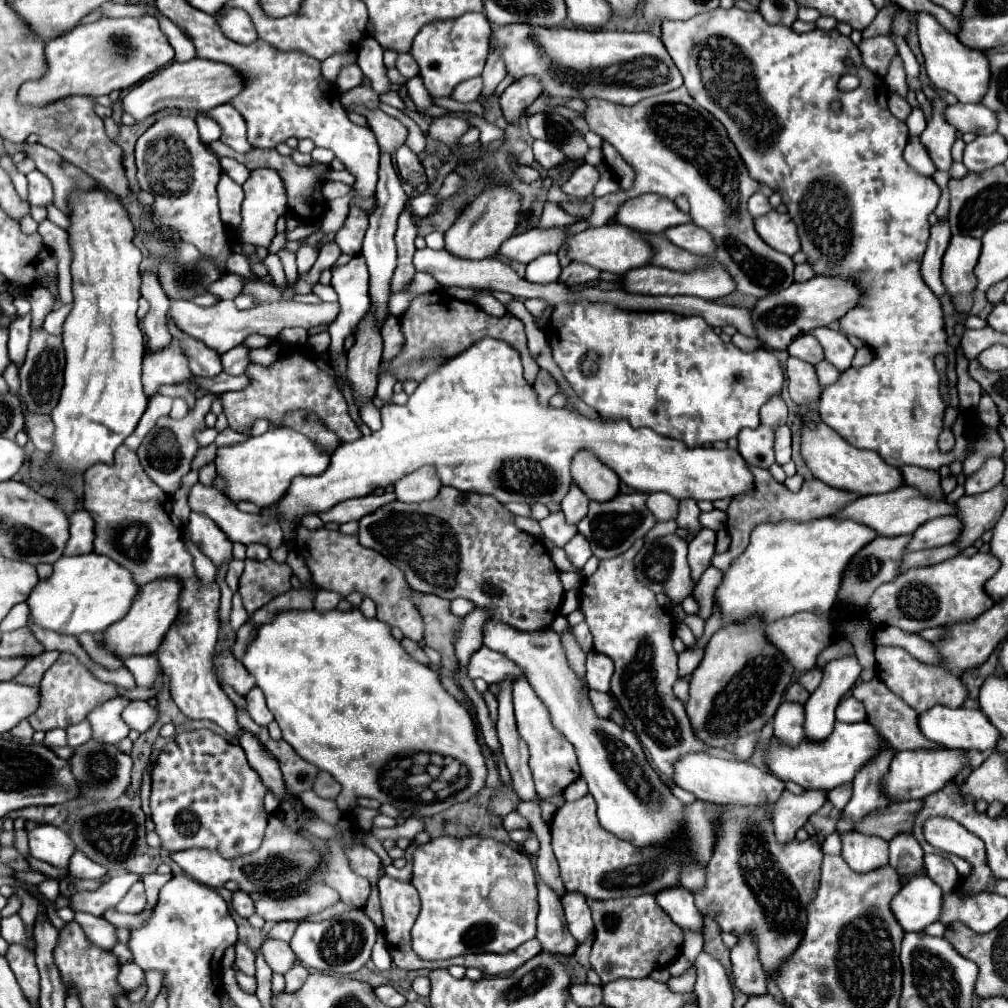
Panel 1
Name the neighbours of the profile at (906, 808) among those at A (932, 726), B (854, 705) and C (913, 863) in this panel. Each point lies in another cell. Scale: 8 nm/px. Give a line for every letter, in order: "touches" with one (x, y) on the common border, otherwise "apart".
A: apart
B: apart
C: touches (898, 834)

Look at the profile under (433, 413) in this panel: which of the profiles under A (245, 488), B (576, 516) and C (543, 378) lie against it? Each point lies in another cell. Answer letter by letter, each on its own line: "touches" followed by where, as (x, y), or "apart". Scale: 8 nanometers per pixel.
A: touches (301, 475)
B: touches (566, 494)
C: touches (537, 397)

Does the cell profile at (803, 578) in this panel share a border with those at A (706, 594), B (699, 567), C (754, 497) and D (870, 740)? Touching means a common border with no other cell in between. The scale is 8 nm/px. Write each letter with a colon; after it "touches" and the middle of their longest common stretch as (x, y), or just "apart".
A: touches (716, 588)
B: apart
C: touches (773, 521)
D: apart

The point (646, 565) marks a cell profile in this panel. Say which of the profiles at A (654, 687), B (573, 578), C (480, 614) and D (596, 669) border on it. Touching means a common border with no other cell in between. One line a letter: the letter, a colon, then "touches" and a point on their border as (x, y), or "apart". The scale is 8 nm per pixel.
A: touches (635, 572)
B: apart
C: apart
D: apart

